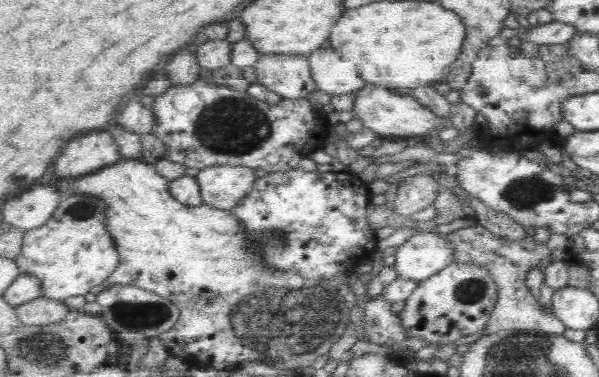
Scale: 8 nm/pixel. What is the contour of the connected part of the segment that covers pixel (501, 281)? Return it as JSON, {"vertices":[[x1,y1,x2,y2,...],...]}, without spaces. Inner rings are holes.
{"vertices":[[476,223,475,225,455,224,445,229,445,236,455,246,455,263,467,261,485,263,500,286,498,305,493,309,490,321,482,334,503,329,533,329,553,336,570,334,568,325,556,315,552,308,545,306,537,297,534,297,526,285,529,267,553,257,560,249,557,244,541,240,534,234,517,243,511,243]]}

